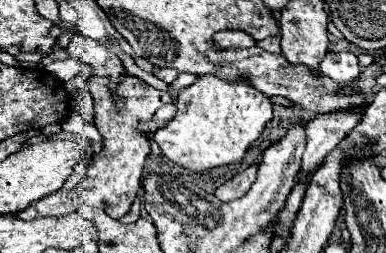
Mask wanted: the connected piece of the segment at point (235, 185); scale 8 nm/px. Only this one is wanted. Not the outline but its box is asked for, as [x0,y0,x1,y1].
[215,163,259,201]

